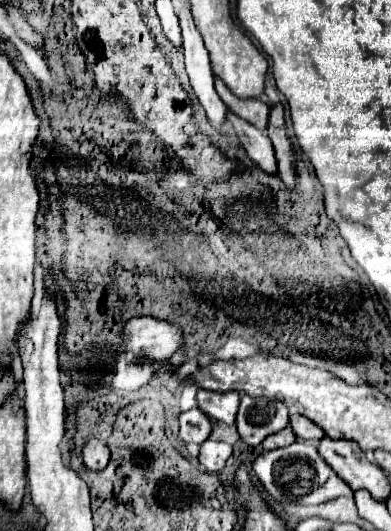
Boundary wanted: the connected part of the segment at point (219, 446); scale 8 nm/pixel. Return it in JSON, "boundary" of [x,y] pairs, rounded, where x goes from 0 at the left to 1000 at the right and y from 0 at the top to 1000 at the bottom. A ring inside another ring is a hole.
{"boundary":[[[527,829],[512,844],[512,874],[532,885],[532,889],[558,889],[573,881],[583,859],[593,855],[593,840],[578,832],[547,832],[547,829]]]}

